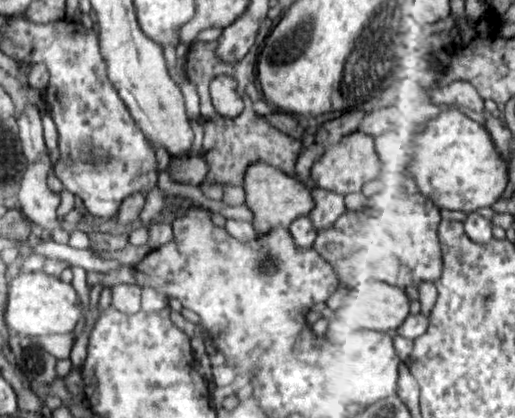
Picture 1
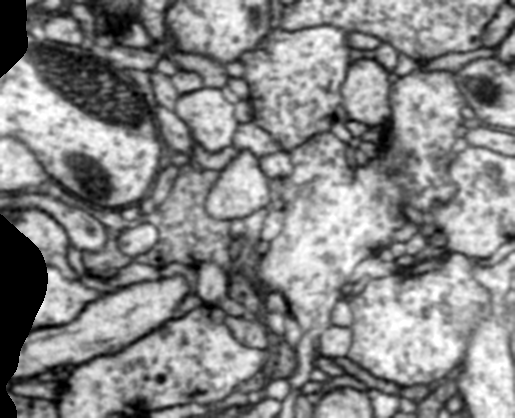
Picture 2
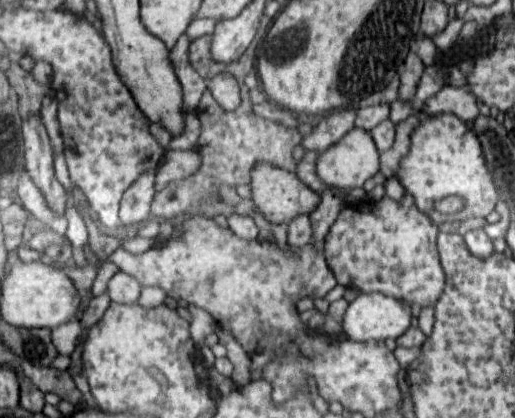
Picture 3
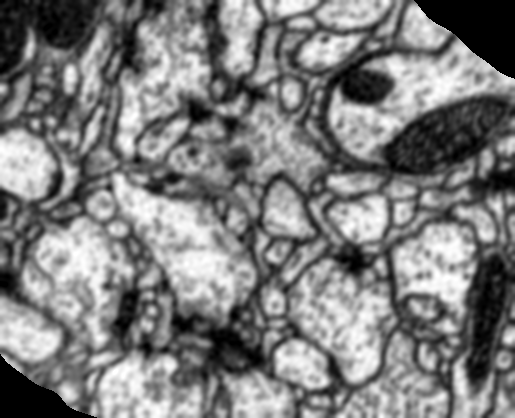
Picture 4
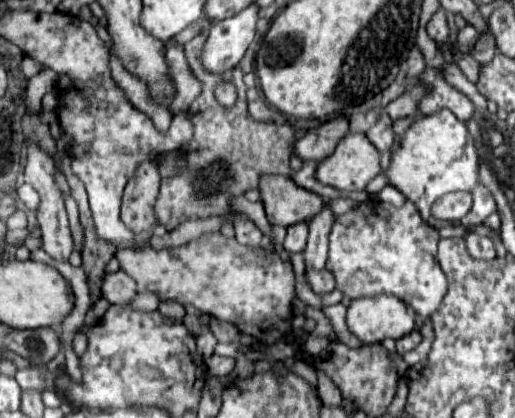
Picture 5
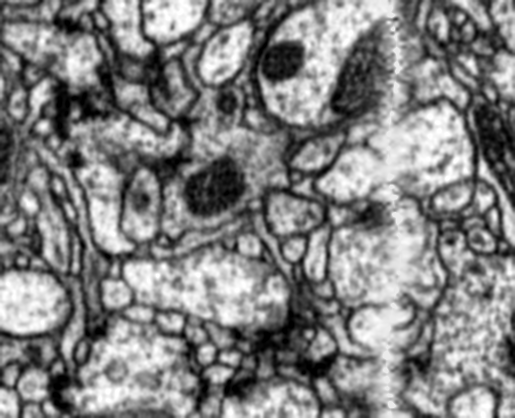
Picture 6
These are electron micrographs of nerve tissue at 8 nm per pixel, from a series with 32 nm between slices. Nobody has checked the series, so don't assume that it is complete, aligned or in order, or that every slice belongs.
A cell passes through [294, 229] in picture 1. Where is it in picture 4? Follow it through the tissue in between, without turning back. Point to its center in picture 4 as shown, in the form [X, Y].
[280, 250]

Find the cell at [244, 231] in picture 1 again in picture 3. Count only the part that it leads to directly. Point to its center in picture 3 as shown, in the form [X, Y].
[244, 227]

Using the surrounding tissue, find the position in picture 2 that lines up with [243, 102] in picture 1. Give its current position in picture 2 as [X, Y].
[142, 221]

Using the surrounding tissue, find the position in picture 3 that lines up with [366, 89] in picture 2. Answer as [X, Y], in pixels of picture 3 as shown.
[379, 316]

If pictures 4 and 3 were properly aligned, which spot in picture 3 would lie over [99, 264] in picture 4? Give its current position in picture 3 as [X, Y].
[151, 339]

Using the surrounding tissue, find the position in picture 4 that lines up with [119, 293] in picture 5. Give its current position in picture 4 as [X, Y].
[96, 208]

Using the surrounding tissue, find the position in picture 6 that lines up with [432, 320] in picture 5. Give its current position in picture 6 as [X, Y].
[432, 312]

